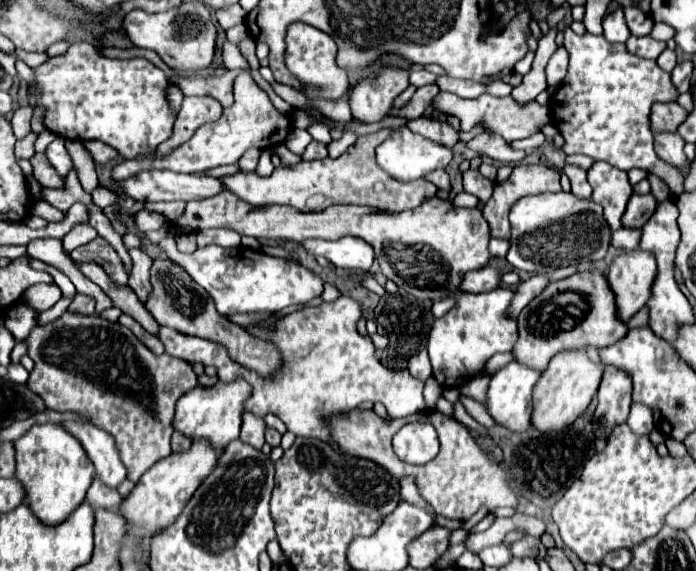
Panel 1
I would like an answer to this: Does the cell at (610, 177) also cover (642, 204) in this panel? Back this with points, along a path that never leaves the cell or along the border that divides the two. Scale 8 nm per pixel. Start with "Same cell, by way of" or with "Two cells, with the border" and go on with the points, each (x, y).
Two cells, with the border (623, 227), (622, 218), (625, 214), (627, 203), (629, 202), (629, 199), (631, 198), (631, 195), (634, 192)

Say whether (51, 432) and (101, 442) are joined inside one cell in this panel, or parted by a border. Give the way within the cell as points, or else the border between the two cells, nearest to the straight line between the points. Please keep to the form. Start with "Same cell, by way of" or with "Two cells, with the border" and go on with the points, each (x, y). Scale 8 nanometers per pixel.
Two cells, with the border (63, 424), (65, 429), (70, 430), (75, 437), (79, 438), (87, 455), (94, 463), (96, 469), (95, 479)

